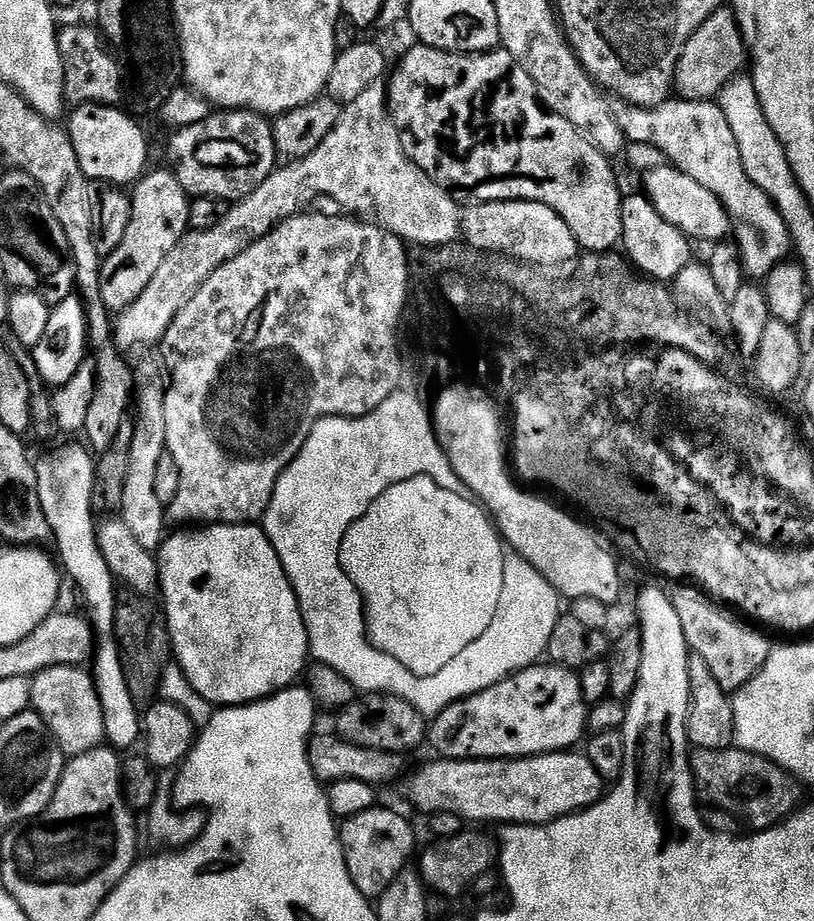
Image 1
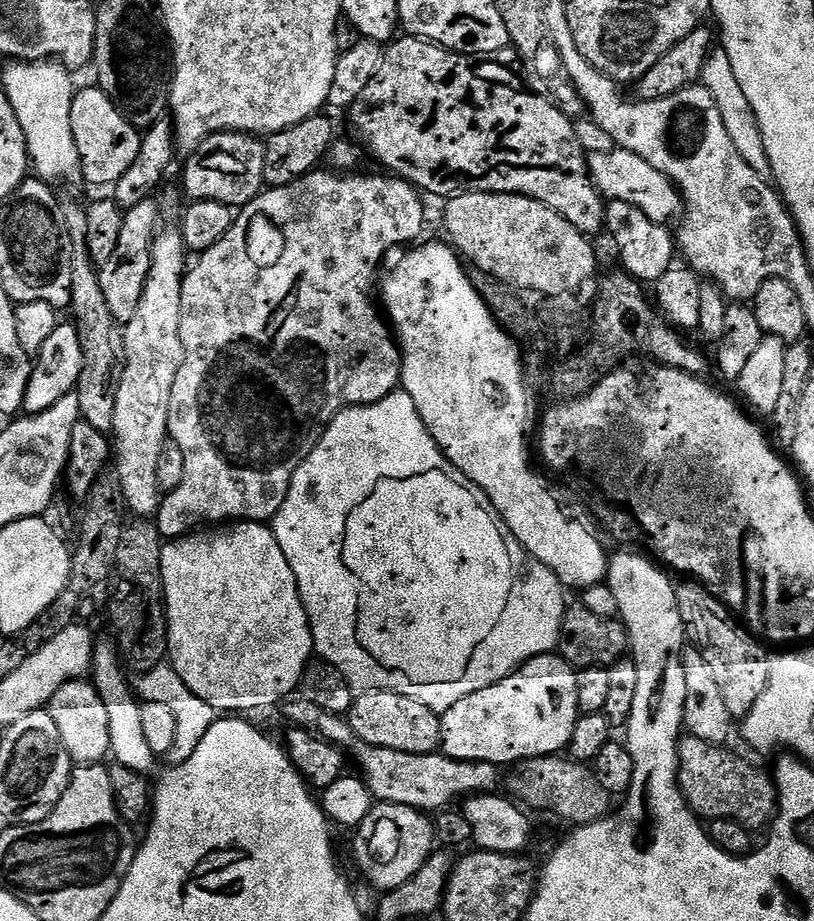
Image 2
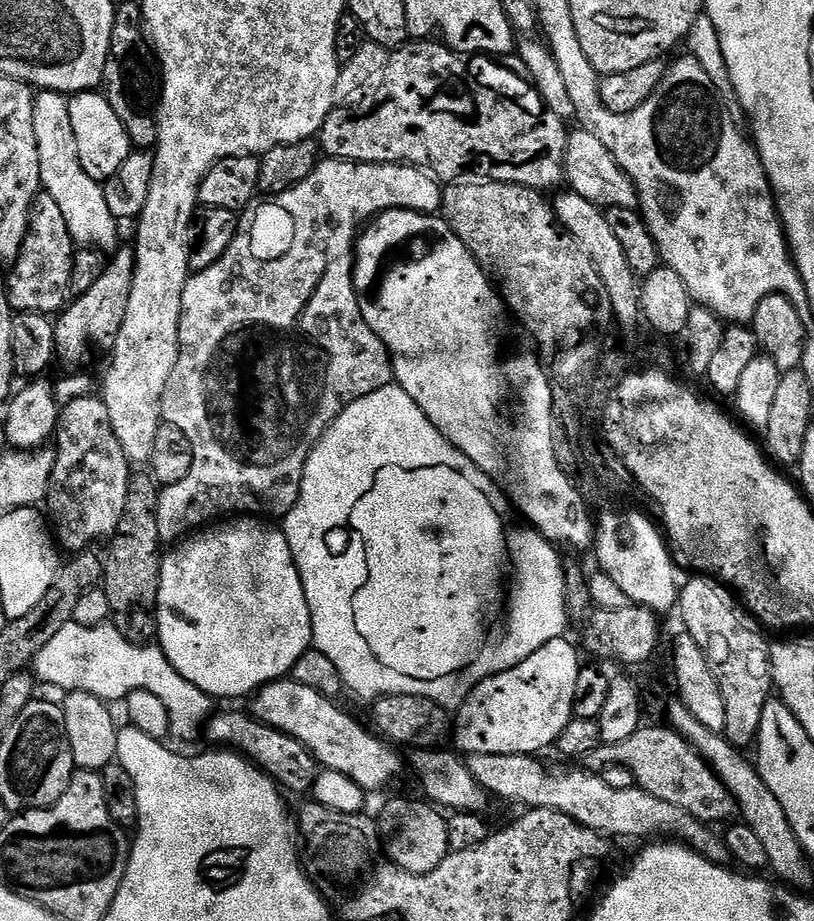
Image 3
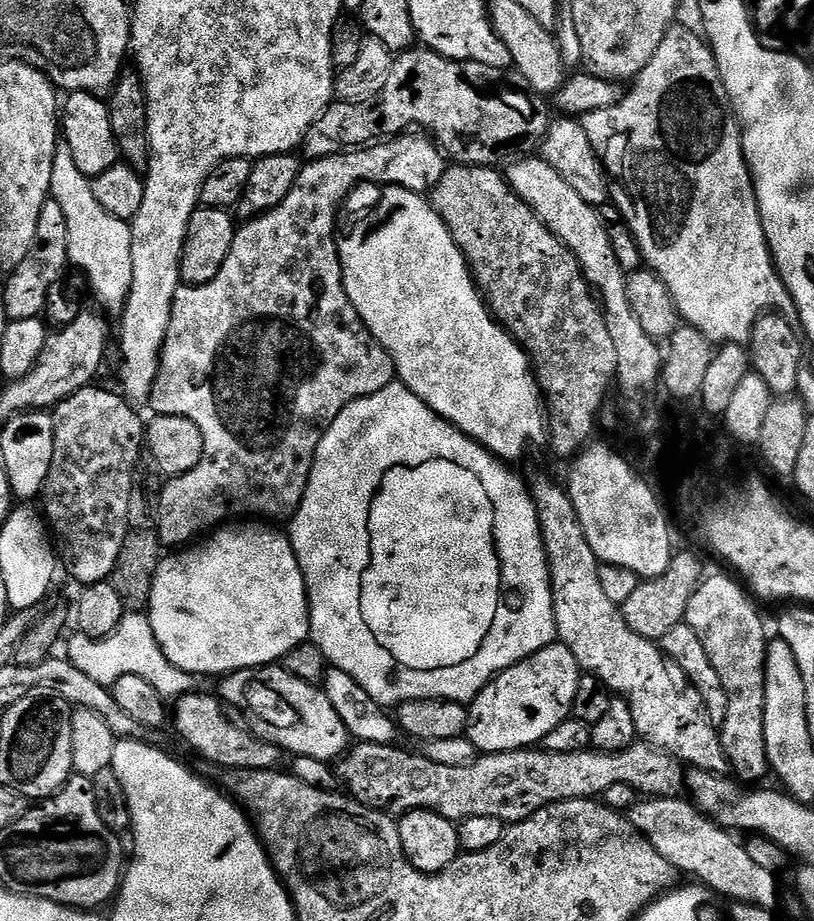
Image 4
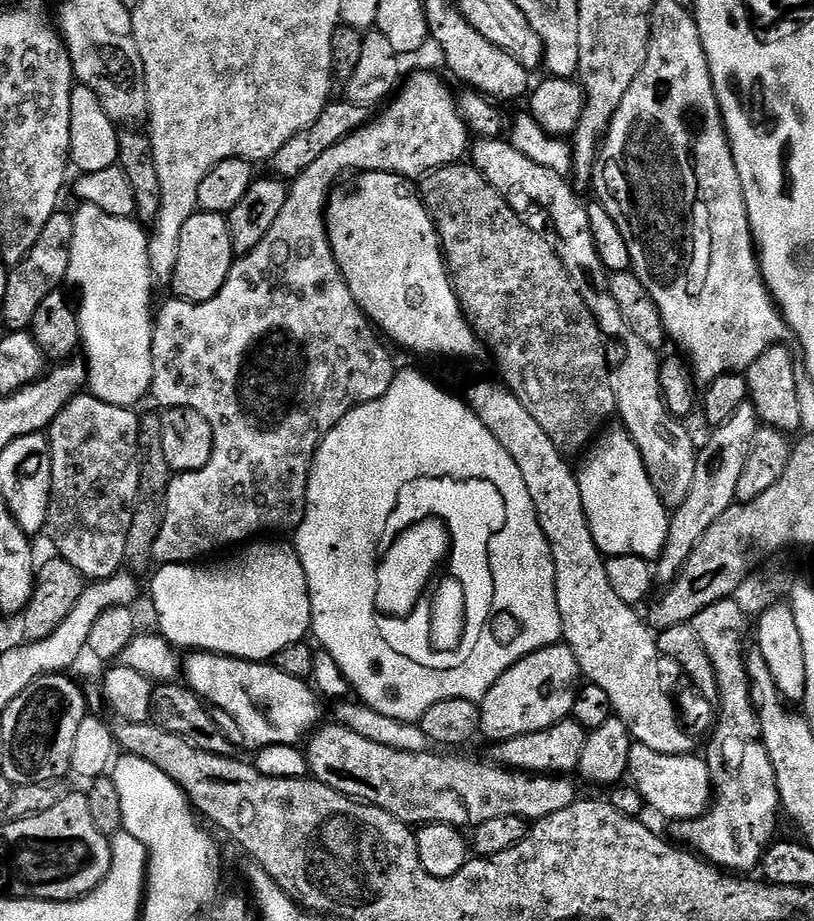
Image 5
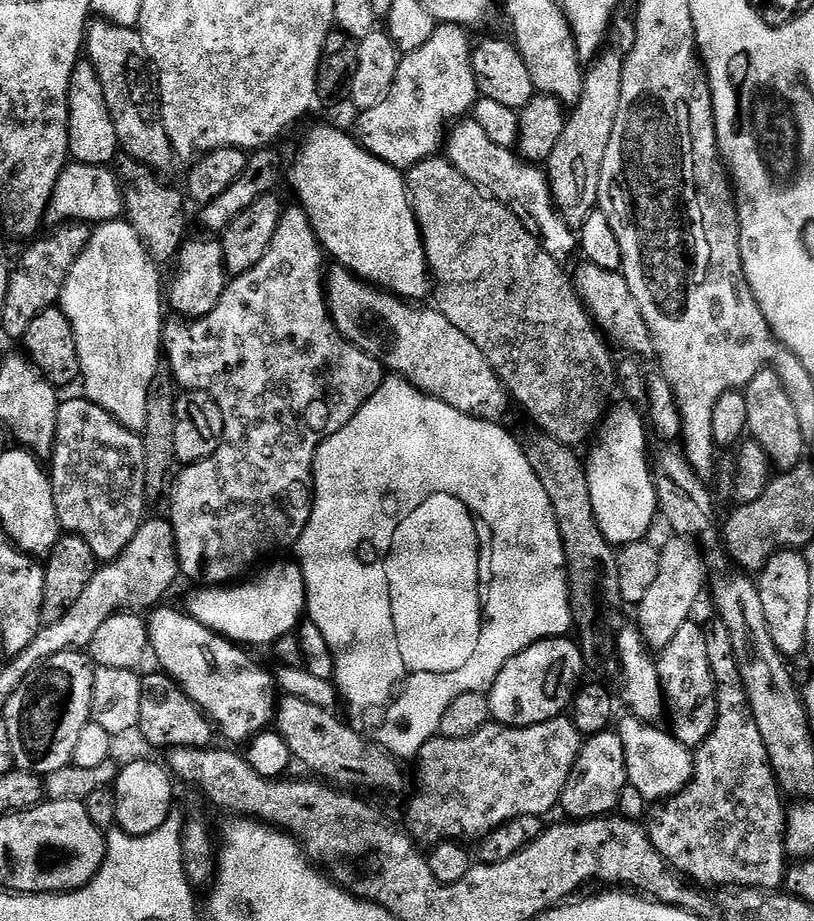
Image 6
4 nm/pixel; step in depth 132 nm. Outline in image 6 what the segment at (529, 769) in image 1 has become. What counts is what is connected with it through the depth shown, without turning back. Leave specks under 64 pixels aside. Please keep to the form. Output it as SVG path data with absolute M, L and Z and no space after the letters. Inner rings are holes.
M160 606L147 617L151 655L161 669L206 713L228 740L247 742L273 723L278 689L272 673L259 668L241 645L202 626L187 611Z

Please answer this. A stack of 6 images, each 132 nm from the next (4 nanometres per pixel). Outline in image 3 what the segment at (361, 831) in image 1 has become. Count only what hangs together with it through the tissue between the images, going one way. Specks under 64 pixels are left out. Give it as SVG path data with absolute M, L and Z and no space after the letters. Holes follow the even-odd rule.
M392 800L378 815L382 847L388 859L416 876L437 868L449 854L445 813L439 807L420 800Z

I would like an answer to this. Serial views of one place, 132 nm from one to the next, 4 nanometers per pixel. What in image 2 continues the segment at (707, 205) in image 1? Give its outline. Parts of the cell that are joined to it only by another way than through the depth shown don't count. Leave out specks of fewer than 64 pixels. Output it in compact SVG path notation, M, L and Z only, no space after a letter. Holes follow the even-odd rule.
M614 146L606 154L591 153L588 156L588 173L605 201L630 202L630 206L638 206L638 210L642 210L650 222L668 226L675 216L677 219L681 215L682 197L675 182L666 178L662 170L654 170L646 158L638 158L638 154L630 150Z

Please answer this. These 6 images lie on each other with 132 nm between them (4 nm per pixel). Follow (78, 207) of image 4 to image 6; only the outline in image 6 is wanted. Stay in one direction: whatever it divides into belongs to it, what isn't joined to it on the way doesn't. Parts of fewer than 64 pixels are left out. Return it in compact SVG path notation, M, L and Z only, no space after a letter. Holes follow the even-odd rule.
M123 219L109 220L107 224L98 224L93 227L92 237L90 238L90 242L86 246L86 250L74 262L74 266L72 267L72 269L70 270L70 274L66 278L66 286L62 290L59 303L59 307L63 308L64 313L66 314L66 318L70 318L70 326L74 330L74 338L78 342L78 358L80 359L80 380L82 381L82 385L84 384L83 395L87 397L87 399L94 401L98 406L102 406L102 410L106 410L107 412L109 412L110 415L119 422L119 424L121 424L122 426L126 426L128 429L131 430L131 432L137 434L143 433L144 427L146 426L146 394L150 390L150 382L153 378L156 377L156 373L162 364L162 333L166 323L166 315L164 316L164 312L166 313L166 304L165 301L162 299L162 288L160 292L160 276L156 272L159 272L157 265L153 264L152 259L146 254L146 250L142 246L142 242L138 238L138 234L134 234L134 230L130 227L130 225L128 225Z

